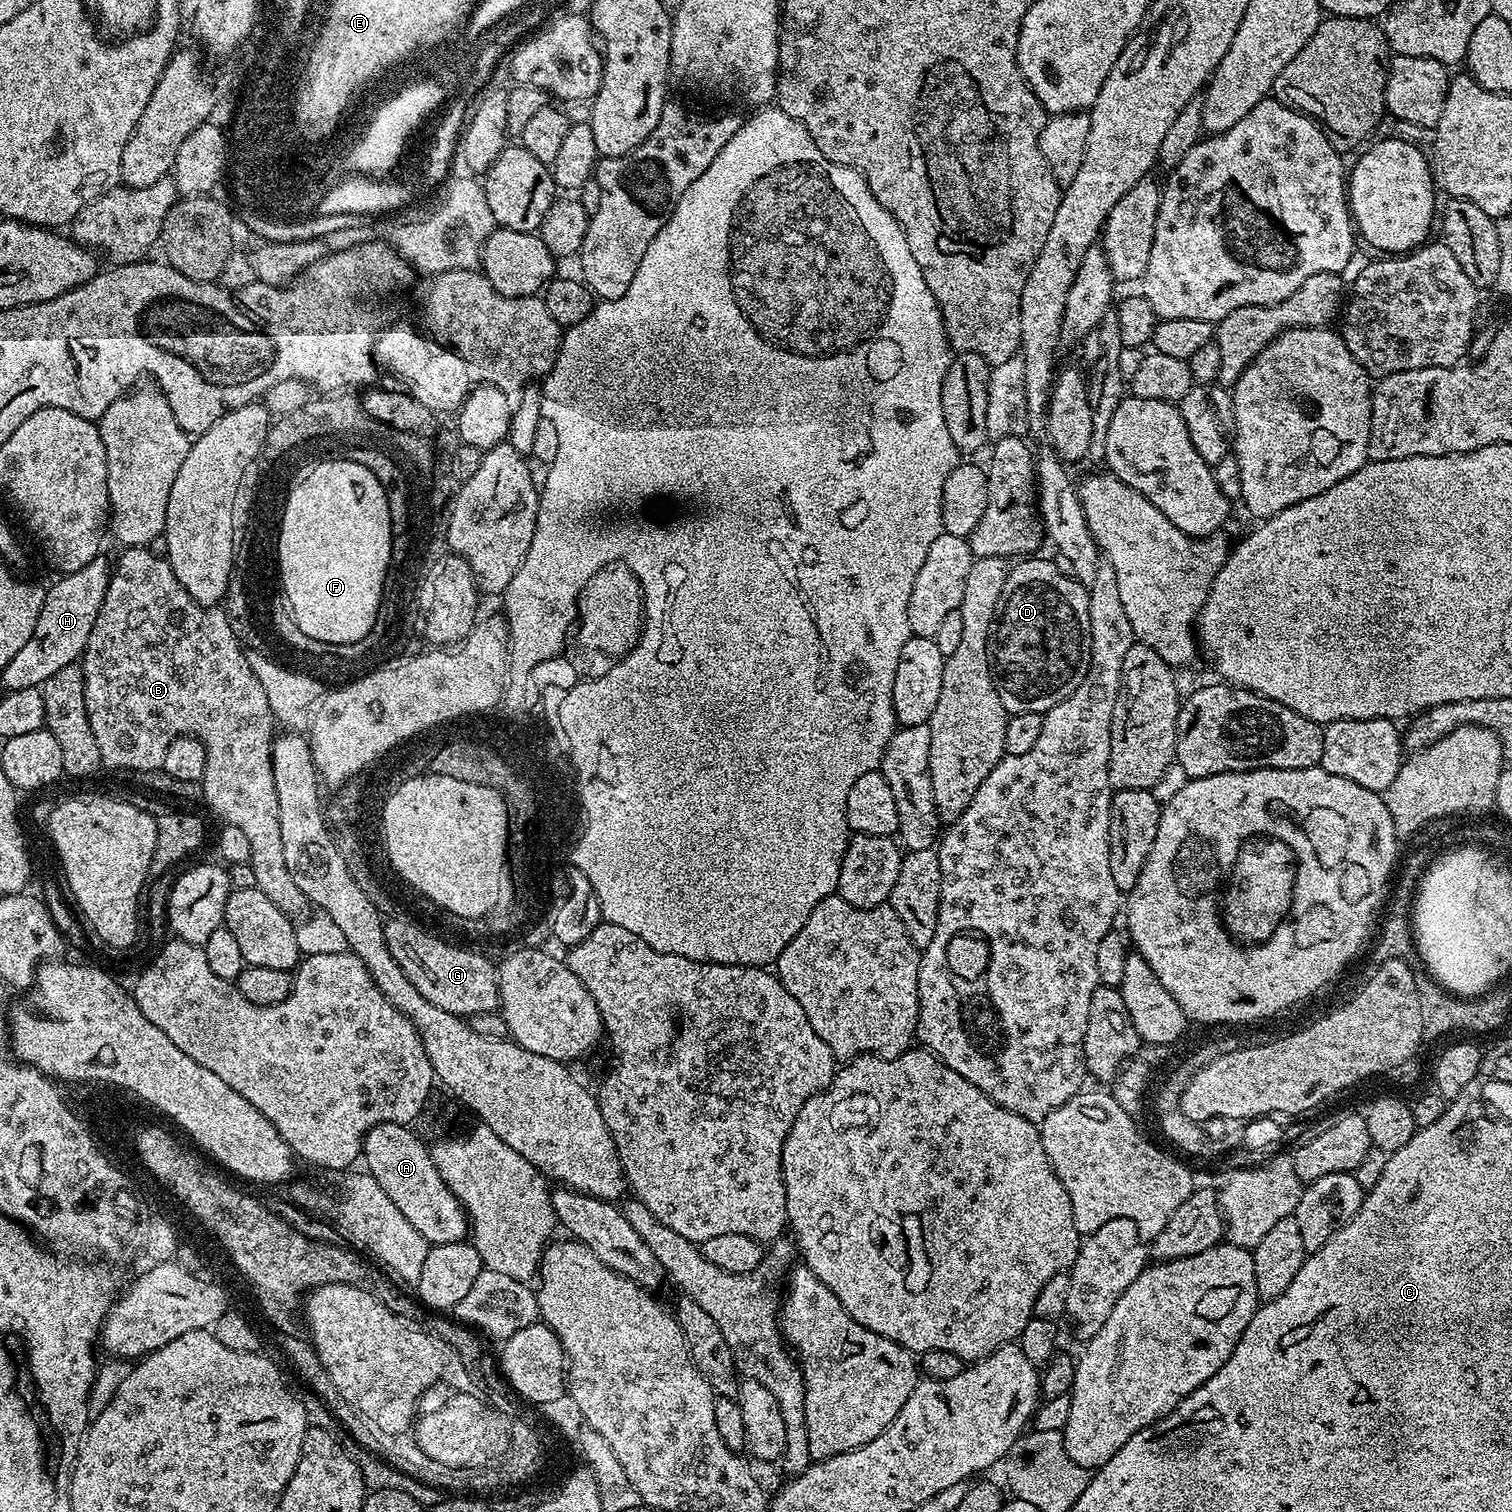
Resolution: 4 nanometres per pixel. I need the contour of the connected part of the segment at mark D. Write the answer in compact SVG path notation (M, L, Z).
M1024 558L1008 570L1002 598L998 598L996 618L988 639L988 659L992 665L992 679L996 681L998 698L1009 714L1013 712L1050 711L1086 678L1090 658L1090 602L1088 590L1074 576L1062 574L1051 559Z

